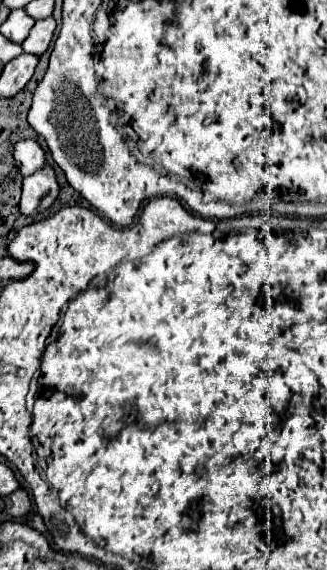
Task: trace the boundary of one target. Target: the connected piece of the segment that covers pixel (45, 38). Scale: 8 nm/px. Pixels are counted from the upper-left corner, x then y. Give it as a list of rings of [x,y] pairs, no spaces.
[[[53,17],[39,19],[33,25],[29,37],[23,41],[23,51],[25,53],[33,53],[33,55],[43,55],[47,51],[49,43],[51,43],[51,39],[53,39],[55,27],[57,27],[57,23],[55,23]]]

